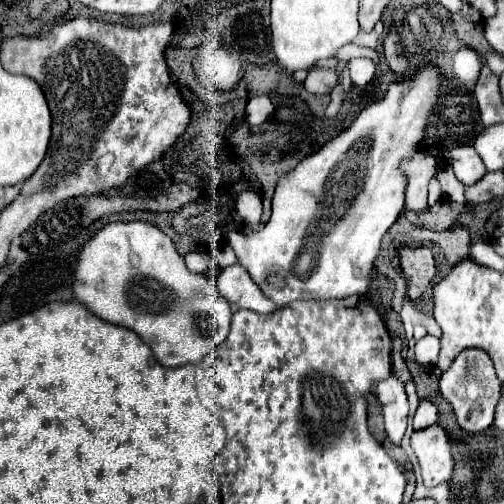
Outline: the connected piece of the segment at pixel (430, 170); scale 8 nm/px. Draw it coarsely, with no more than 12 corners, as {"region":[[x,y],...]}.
{"region":[[431,154],[401,162],[407,176],[405,212],[427,208],[427,186],[437,170]]}

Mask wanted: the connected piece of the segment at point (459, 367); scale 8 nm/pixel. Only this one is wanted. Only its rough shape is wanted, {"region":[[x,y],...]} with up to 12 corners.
{"region":[[463,350],[441,394],[467,432],[493,424],[501,396],[493,360]]}

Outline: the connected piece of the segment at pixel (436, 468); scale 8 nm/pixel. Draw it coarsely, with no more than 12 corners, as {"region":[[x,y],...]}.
{"region":[[439,424],[411,434],[425,486],[451,478],[455,462]]}

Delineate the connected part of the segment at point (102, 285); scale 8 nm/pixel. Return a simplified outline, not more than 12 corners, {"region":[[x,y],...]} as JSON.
{"region":[[149,222],[83,246],[73,300],[165,368],[229,334],[217,284]]}

